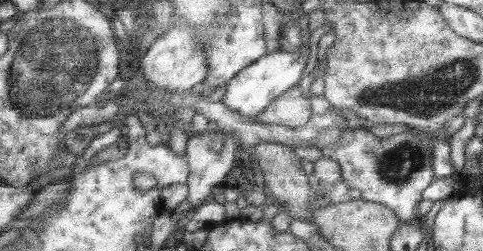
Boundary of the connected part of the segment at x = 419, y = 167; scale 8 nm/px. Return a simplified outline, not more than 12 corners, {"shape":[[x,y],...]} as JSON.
{"shape":[[366,127],[320,150],[363,200],[416,222],[434,133]]}

